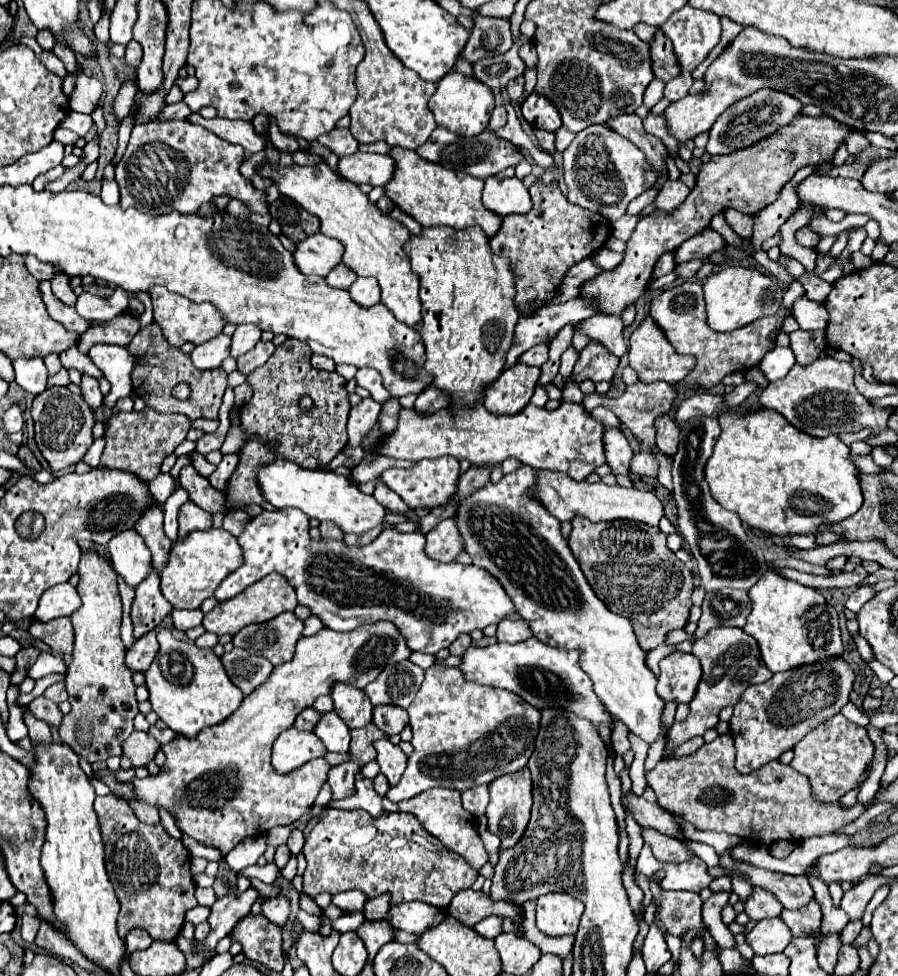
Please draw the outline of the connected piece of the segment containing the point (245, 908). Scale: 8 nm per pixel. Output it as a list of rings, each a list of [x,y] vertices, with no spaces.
[[[249,888],[243,894],[229,894],[219,898],[213,906],[211,906],[211,916],[209,916],[209,924],[211,924],[211,932],[209,936],[201,942],[201,946],[205,948],[215,948],[217,942],[221,938],[225,938],[237,924],[237,920],[245,918],[251,910],[251,904],[257,900],[257,890]]]

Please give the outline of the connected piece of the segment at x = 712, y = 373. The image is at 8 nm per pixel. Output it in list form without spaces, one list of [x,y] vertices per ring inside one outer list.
[[[795,279],[785,292],[783,308],[773,318],[761,318],[753,324],[747,324],[741,330],[733,330],[727,334],[719,334],[719,332],[713,332],[713,328],[709,328],[709,324],[705,320],[703,286],[699,282],[683,282],[675,288],[665,290],[659,296],[655,296],[651,302],[651,310],[649,310],[653,320],[661,326],[661,330],[665,332],[665,336],[669,338],[669,342],[673,344],[673,348],[679,354],[695,356],[695,368],[689,372],[689,376],[683,382],[679,382],[675,386],[677,398],[685,398],[685,394],[693,392],[693,390],[709,390],[709,388],[717,386],[731,372],[743,372],[743,370],[753,368],[765,356],[765,352],[769,352],[773,348],[771,332],[775,328],[782,327],[783,320],[789,314],[793,303],[802,295],[805,295],[805,289]]]

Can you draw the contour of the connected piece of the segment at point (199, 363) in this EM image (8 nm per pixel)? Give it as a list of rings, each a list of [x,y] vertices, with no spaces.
[[[219,334],[213,340],[195,346],[195,350],[191,352],[193,366],[199,370],[213,370],[221,366],[221,362],[229,356],[229,348],[231,348],[231,338]]]

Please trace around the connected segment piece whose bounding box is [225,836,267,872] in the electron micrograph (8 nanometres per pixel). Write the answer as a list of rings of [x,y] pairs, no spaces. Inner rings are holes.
[[[255,836],[255,838],[245,838],[241,840],[227,856],[225,860],[229,862],[229,866],[239,872],[247,866],[253,866],[257,862],[257,858],[265,852],[265,838],[263,836]]]

